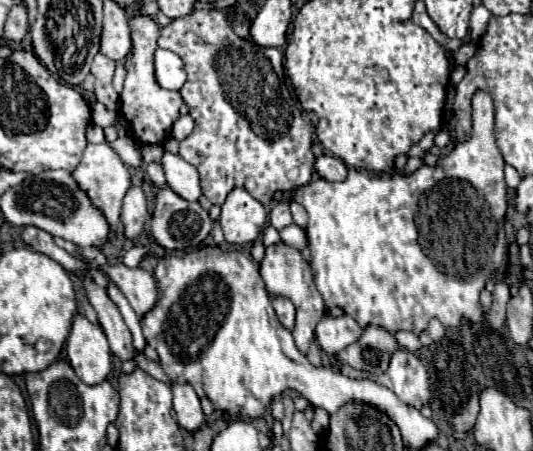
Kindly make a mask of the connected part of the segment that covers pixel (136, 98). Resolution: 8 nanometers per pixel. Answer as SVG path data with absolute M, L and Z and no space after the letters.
M134 16L130 18L130 30L132 30L132 54L126 56L126 80L124 90L120 94L120 112L122 118L128 122L128 128L132 130L132 136L136 138L136 144L164 144L170 136L172 124L180 118L180 106L184 104L180 92L164 90L154 76L154 52L158 48L156 40L160 34L160 26L148 18L148 16Z

